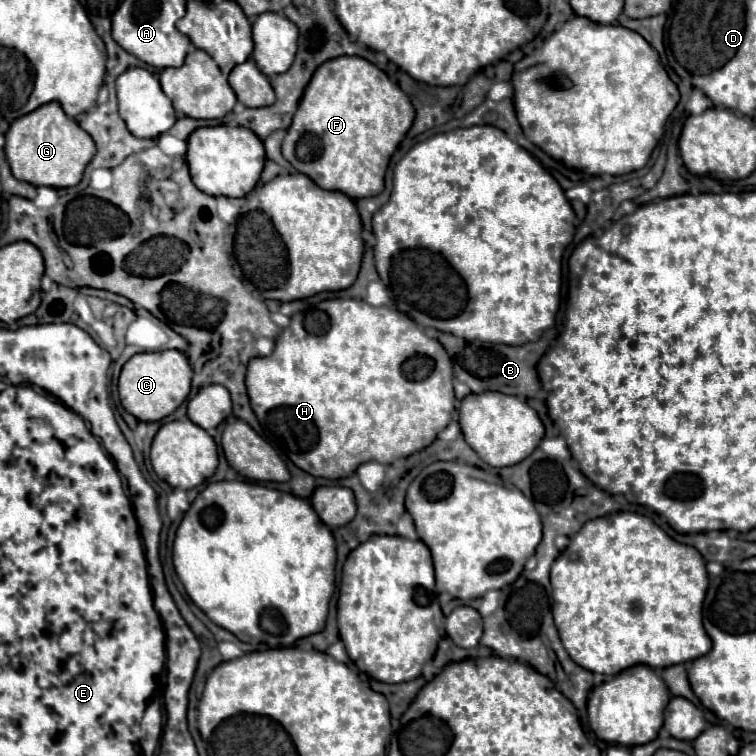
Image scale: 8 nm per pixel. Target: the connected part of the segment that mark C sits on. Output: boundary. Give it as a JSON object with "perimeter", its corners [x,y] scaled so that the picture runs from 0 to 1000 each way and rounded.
{"perimeter":[[[235,463],[180,468],[164,481],[159,495],[156,503],[159,532],[183,556],[206,558],[228,548],[249,526],[251,503],[254,503],[254,487],[249,481],[249,474]]]}

